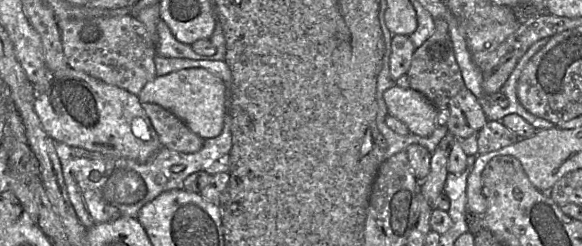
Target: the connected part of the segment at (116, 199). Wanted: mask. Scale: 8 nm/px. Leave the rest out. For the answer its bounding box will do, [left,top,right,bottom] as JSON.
[56,114,232,228]

